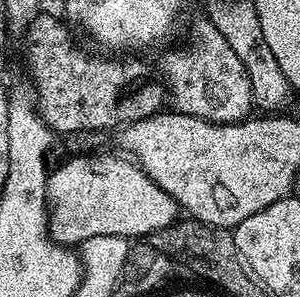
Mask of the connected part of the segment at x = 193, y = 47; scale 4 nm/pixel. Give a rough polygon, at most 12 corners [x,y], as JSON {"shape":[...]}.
{"shape":[[207,17],[158,74],[177,111],[253,113],[250,76]]}

